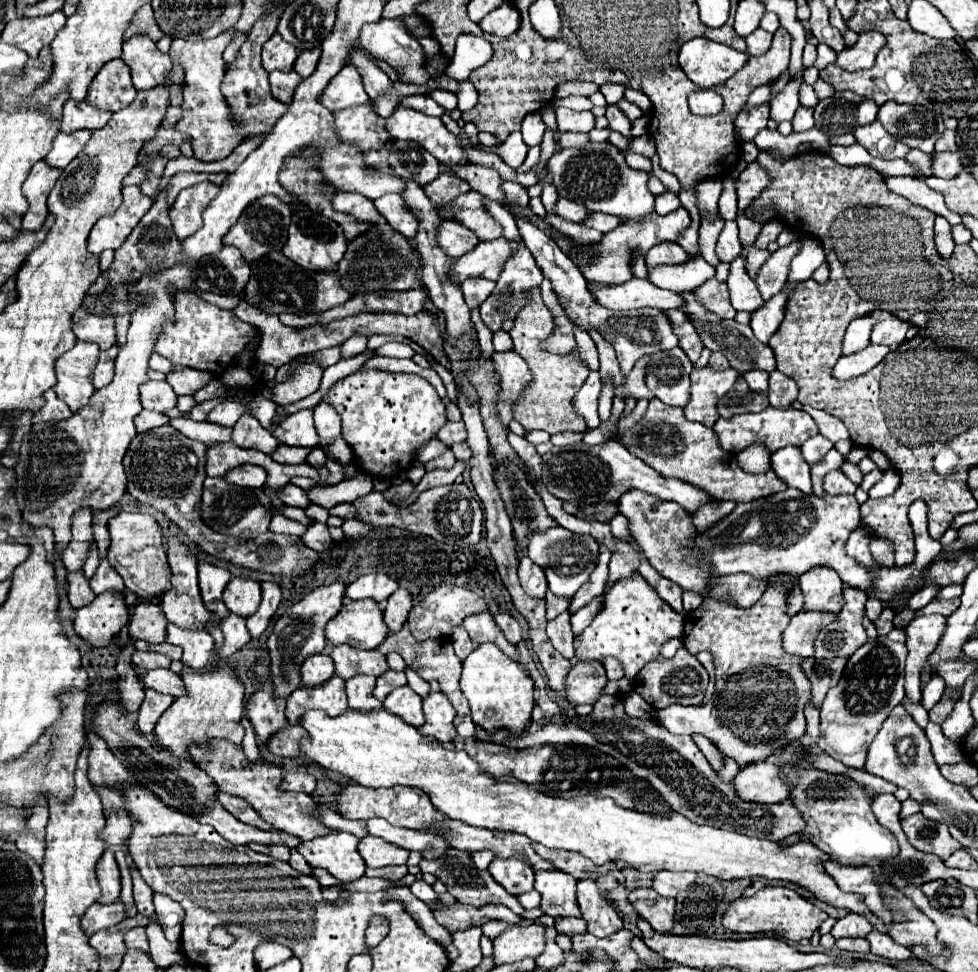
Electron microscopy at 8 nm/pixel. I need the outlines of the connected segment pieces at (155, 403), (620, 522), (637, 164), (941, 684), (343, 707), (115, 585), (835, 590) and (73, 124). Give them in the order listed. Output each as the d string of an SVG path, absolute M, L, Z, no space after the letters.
M151 381L141 385L141 405L151 411L167 411L175 407L175 391L165 381Z
M617 513L617 515L609 521L609 525L611 525L611 531L613 531L615 537L619 537L619 539L623 539L623 541L627 541L627 539L631 537L631 533L629 533L629 529L627 529L627 519L625 519L621 513Z
M627 153L625 159L627 159L627 165L631 165L633 169L647 169L651 165L651 161L647 157L637 155L637 153Z
M935 675L933 681L929 681L923 689L923 707L927 711L931 711L933 705L943 697L943 691L945 691L945 681L943 681L943 677Z
M337 675L331 677L327 683L311 689L301 687L291 693L291 699L287 701L287 721L299 723L301 715L311 709L321 709L327 715L341 715L341 711L347 711L347 699L345 699L345 683Z
M107 557L101 559L101 565L97 567L93 579L89 581L91 589L95 595L101 595L103 591L119 591L119 593L125 593L125 585L121 583L121 577L117 575L117 571L109 565Z
M813 567L813 571L807 571L799 577L799 585L805 595L803 609L827 609L835 615L841 611L841 603L845 603L845 585L835 571L829 571L829 567Z
M67 99L63 105L63 119L61 119L61 131L77 131L77 129L101 129L109 121L109 111L99 111L87 105L85 101L73 103L73 99Z

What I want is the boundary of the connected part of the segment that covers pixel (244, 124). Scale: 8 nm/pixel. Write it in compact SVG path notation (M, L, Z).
M279 1L275 11L265 13L257 21L257 25L253 25L253 29L247 33L247 41L241 45L235 61L231 65L227 65L227 71L225 71L221 93L223 93L223 97L225 97L225 101L231 109L231 121L239 125L239 135L243 139L251 139L251 137L257 137L257 135L267 135L267 131L273 129L275 121L281 115L285 115L285 111L287 111L287 105L283 105L281 101L277 101L271 95L269 81L267 81L267 71L261 67L261 47L277 29L279 17L283 13L283 3L285 1Z

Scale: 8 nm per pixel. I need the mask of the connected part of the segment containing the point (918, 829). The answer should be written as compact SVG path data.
M915 813L907 819L901 821L901 827L909 839L909 843L923 851L923 853L933 853L939 859L947 859L953 851L961 849L961 843L955 841L949 831L947 825L943 823L935 823L925 819L921 813Z

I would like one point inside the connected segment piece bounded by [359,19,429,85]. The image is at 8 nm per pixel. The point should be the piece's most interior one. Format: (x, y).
(386, 40)

